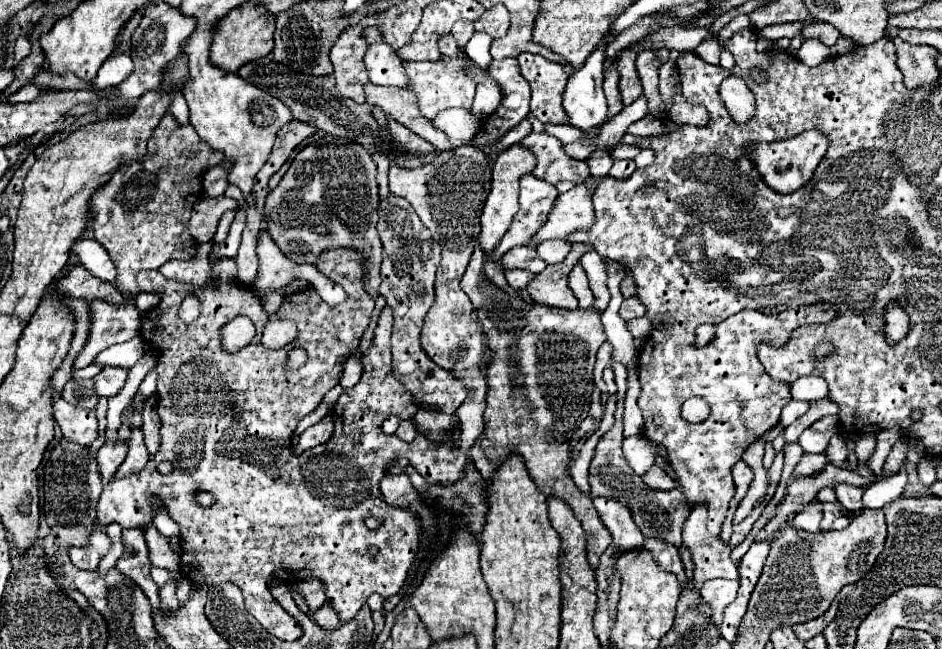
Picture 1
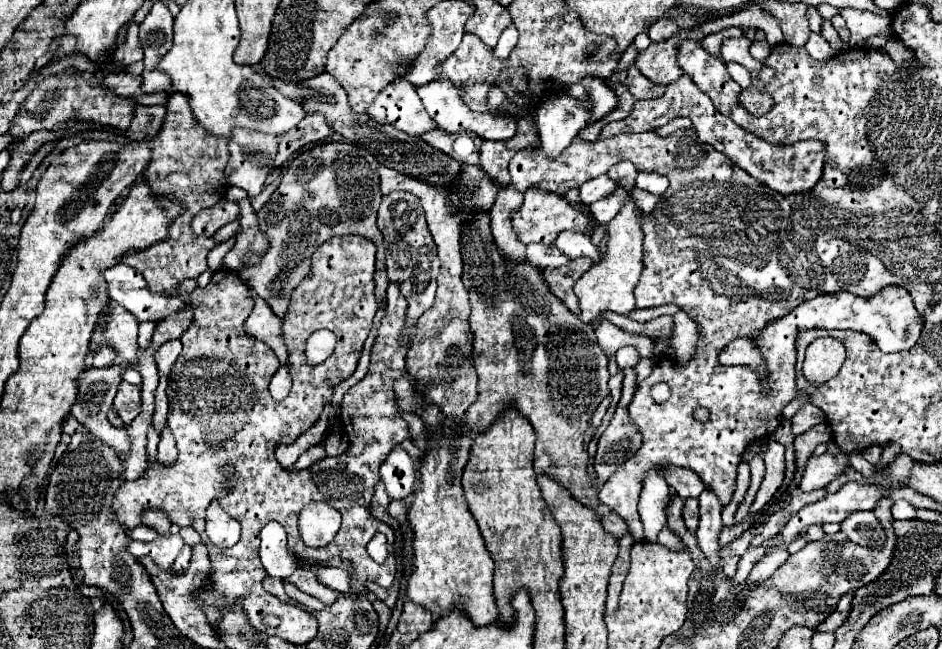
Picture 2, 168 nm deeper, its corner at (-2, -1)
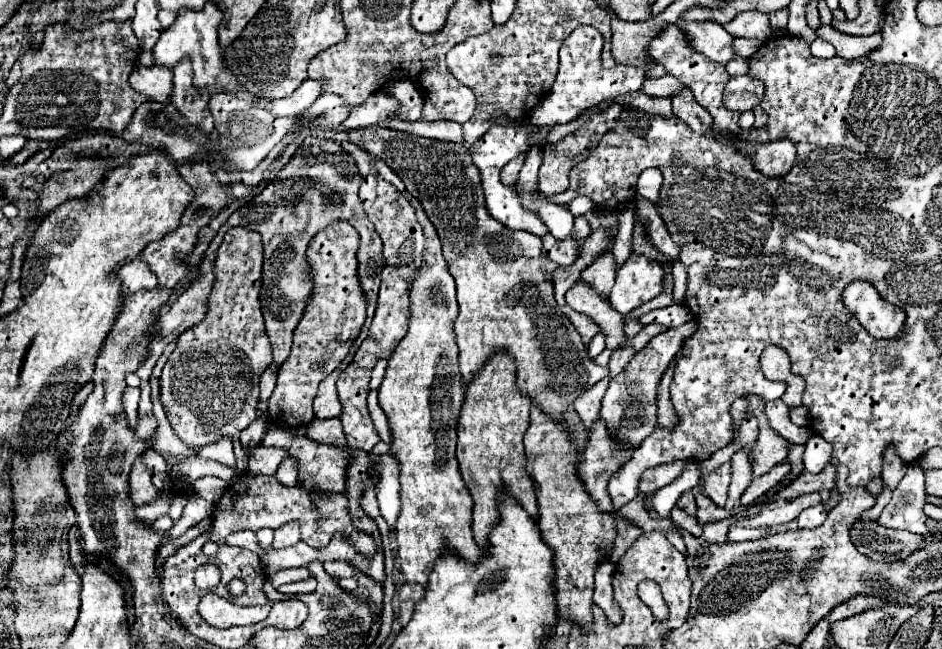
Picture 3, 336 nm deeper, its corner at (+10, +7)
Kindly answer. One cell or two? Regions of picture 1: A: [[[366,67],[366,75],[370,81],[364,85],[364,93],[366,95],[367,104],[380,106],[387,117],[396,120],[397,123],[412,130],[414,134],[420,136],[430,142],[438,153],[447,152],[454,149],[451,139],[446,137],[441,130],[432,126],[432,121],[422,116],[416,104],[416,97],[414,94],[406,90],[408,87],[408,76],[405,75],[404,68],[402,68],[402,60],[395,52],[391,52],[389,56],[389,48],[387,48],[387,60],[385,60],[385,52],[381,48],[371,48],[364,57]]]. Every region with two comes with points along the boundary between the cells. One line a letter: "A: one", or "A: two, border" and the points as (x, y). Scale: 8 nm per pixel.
A: two, border (370, 81), (379, 85), (393, 85), (405, 89)

